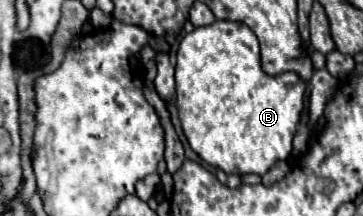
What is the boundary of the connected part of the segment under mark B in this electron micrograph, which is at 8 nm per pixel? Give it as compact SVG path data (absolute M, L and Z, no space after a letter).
M232 20L200 26L180 40L175 98L190 148L226 174L258 174L286 160L304 108L306 80L294 72L268 76L260 66L256 34Z

